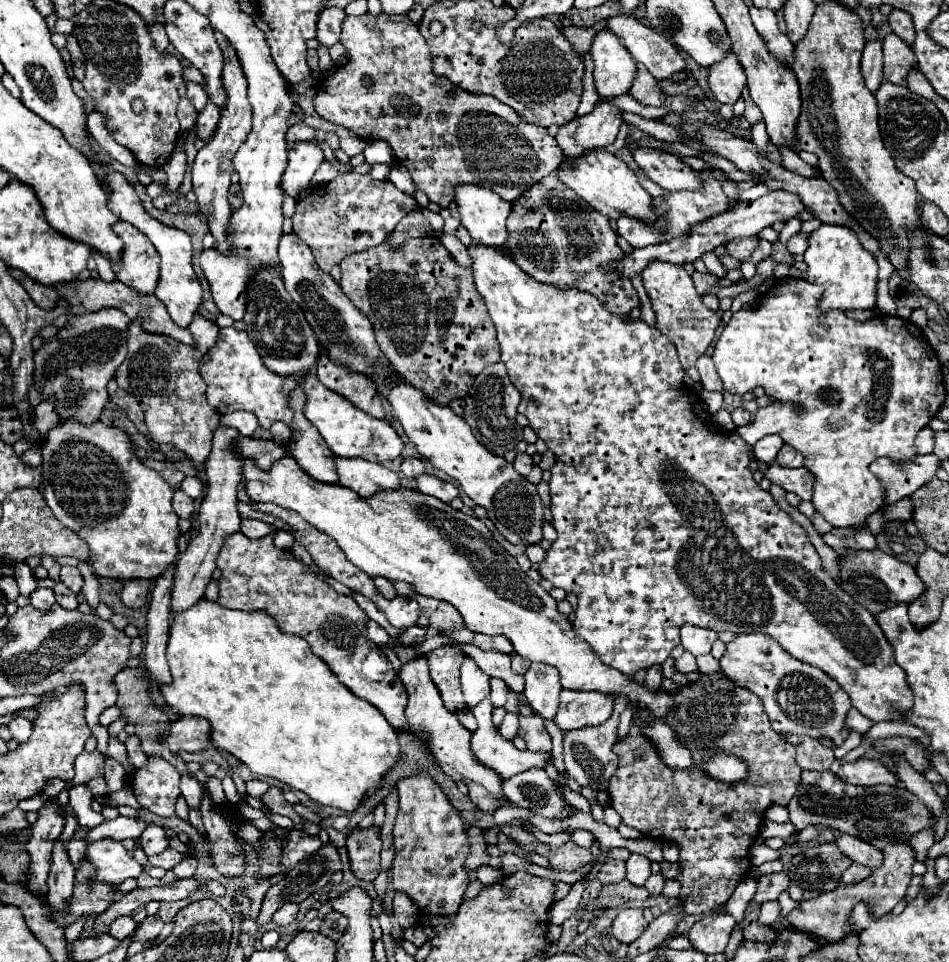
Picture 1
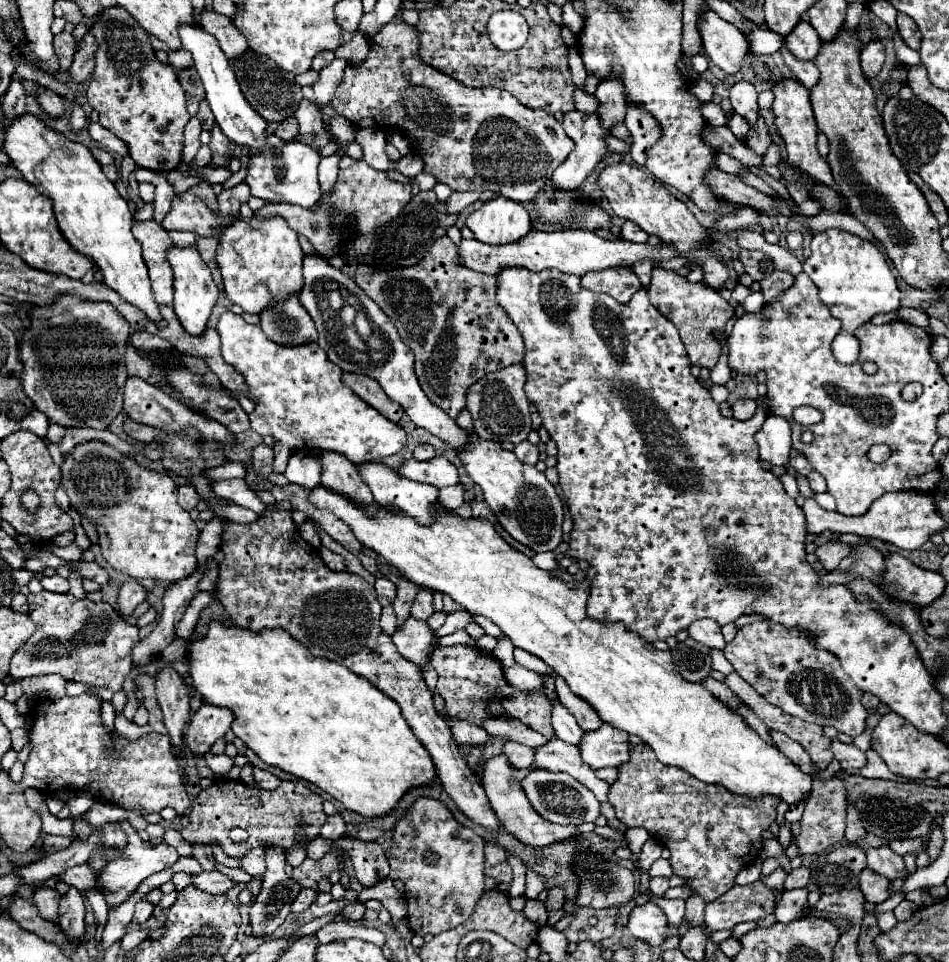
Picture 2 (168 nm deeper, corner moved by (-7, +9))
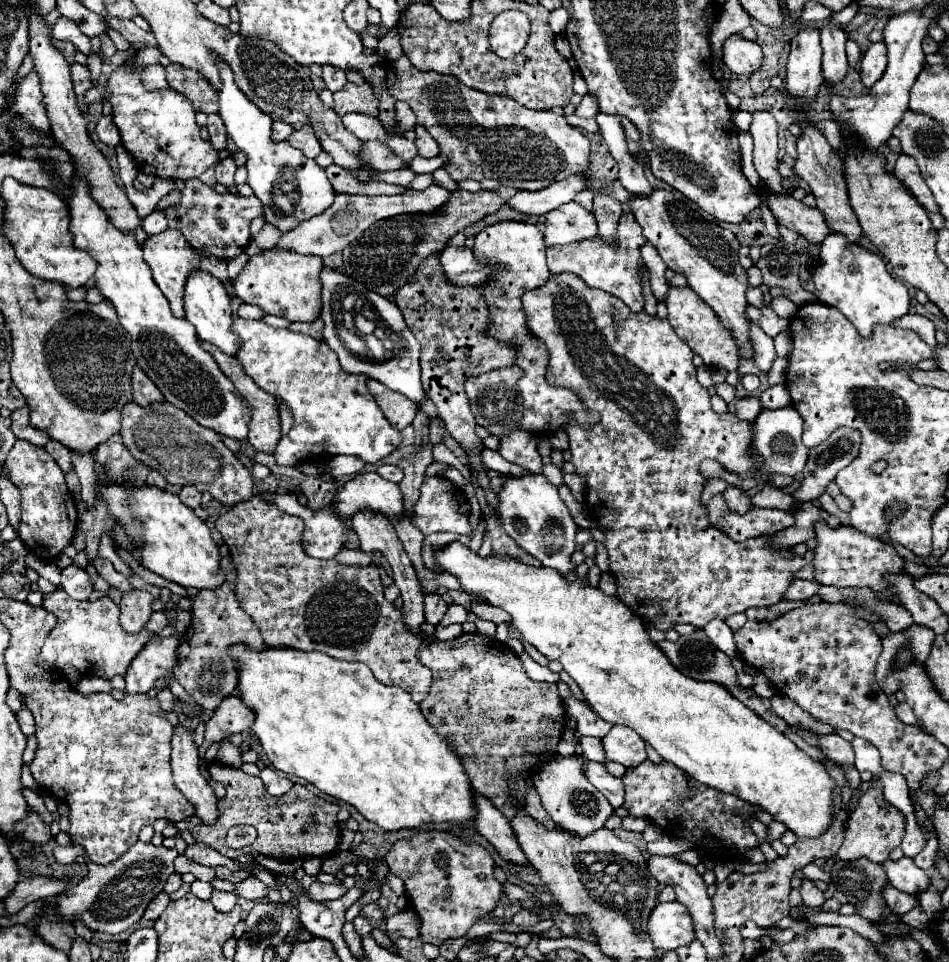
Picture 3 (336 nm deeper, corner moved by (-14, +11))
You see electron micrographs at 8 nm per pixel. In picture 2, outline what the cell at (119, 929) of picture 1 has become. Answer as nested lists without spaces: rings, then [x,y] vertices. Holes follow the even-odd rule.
[[[141,900],[137,906],[135,906],[135,914],[133,914],[133,922],[137,924],[143,924],[149,916],[153,914],[153,904],[149,904],[147,900]]]

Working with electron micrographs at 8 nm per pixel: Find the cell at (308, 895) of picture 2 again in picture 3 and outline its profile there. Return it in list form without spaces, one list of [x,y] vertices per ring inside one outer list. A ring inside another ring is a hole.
[[[314,882],[310,888],[308,888],[308,894],[312,900],[336,900],[340,898],[342,894],[346,894],[346,886],[344,884],[320,884],[320,882]]]

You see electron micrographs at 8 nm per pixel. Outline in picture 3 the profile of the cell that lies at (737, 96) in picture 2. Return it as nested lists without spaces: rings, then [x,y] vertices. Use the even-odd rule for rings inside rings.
[[[754,112],[750,134],[754,138],[754,166],[770,194],[790,194],[778,172],[778,132],[770,112]]]

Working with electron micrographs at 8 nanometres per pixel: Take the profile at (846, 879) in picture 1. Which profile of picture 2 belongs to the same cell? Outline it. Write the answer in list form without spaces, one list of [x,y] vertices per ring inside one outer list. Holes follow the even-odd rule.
[[[865,868],[859,874],[859,888],[863,890],[865,898],[869,902],[873,902],[873,904],[879,904],[879,902],[883,902],[883,900],[889,898],[887,886],[889,886],[889,880],[883,878],[881,874],[875,874],[871,868]]]

